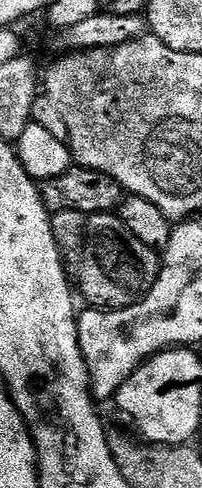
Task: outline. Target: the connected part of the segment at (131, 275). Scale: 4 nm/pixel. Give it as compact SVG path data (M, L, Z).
M93 213L87 219L87 244L83 249L77 289L88 306L97 309L124 309L135 305L157 283L161 257L145 247L115 213Z

